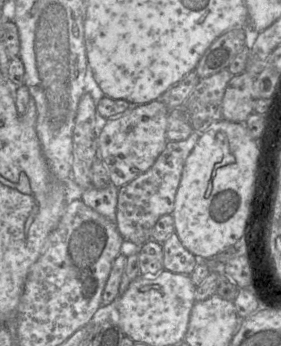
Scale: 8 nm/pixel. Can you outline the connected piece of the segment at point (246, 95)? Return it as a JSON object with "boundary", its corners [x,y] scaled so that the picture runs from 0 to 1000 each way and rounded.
{"boundary":[[[872,205],[829,217],[790,292],[794,344],[836,355],[872,355],[886,332],[904,327],[907,289],[915,286],[900,286],[897,220]]]}

